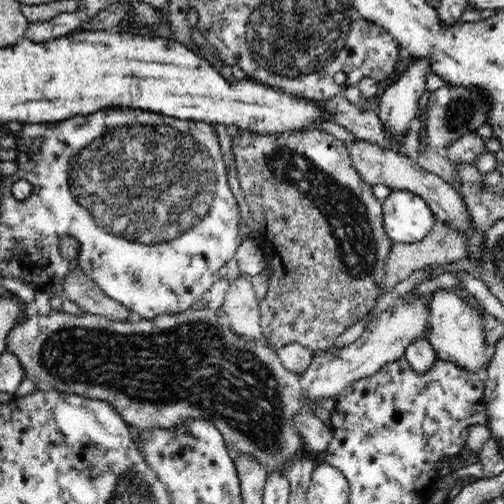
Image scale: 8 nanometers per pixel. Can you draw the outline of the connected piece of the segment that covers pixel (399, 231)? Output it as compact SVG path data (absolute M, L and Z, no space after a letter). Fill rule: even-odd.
M391 190L382 206L385 231L393 243L419 242L433 229L433 211L413 191Z

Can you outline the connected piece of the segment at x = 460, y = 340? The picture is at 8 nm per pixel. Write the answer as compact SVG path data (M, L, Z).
M438 289L430 294L433 322L426 340L433 346L438 359L450 359L466 369L478 373L489 364L491 355L482 329L482 312L473 301L457 289Z

